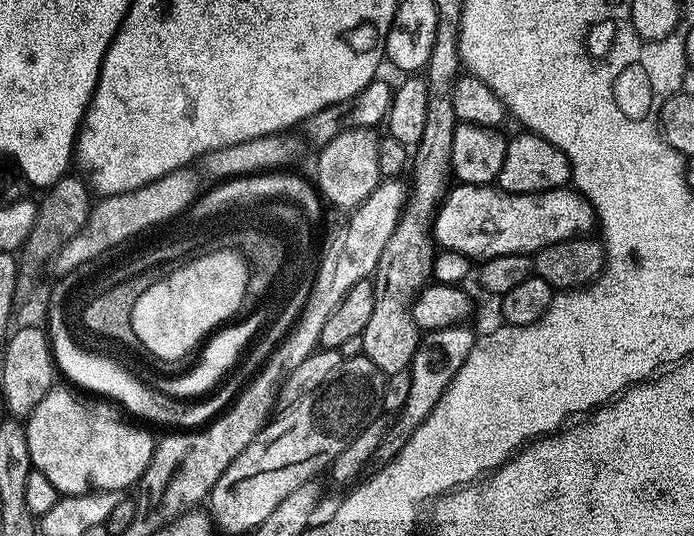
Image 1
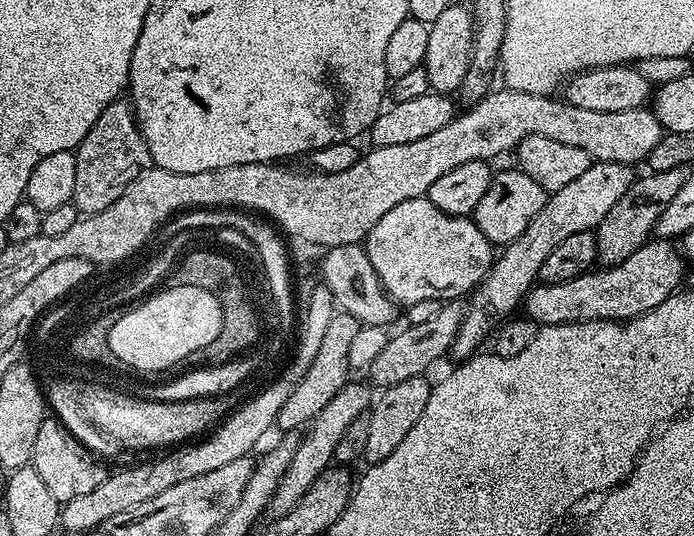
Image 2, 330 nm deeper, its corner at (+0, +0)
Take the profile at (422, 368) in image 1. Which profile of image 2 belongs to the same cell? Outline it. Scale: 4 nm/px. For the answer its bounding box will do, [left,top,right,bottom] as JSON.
[450,160,636,361]

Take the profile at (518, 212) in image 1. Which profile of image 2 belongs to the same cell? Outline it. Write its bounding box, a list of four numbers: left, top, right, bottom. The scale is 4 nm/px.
[366,196,494,306]

